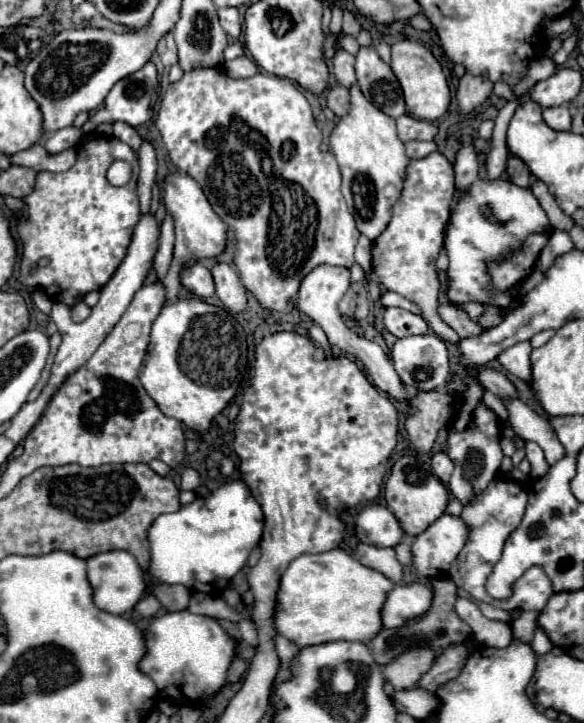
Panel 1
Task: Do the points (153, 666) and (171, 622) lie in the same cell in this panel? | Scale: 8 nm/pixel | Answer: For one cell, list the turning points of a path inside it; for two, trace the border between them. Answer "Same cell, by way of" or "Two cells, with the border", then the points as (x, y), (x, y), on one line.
Same cell, by way of (170, 646)

